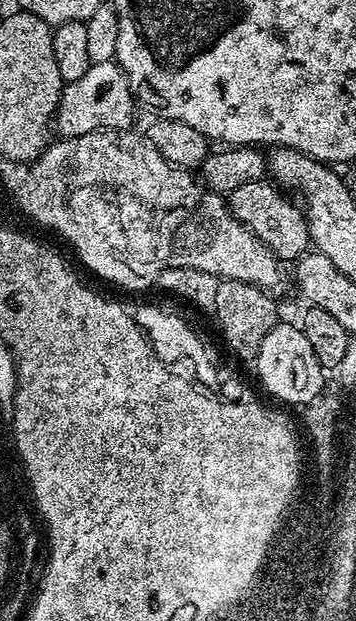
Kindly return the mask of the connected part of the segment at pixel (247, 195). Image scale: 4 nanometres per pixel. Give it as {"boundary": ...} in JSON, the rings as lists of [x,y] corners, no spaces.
{"boundary":[[[268,180],[242,184],[242,188],[234,188],[234,192],[226,198],[236,219],[246,229],[252,230],[254,236],[258,236],[258,240],[262,240],[262,244],[266,244],[266,248],[270,248],[284,264],[295,263],[310,250],[308,219],[303,209],[291,200],[293,201],[285,191]]]}

